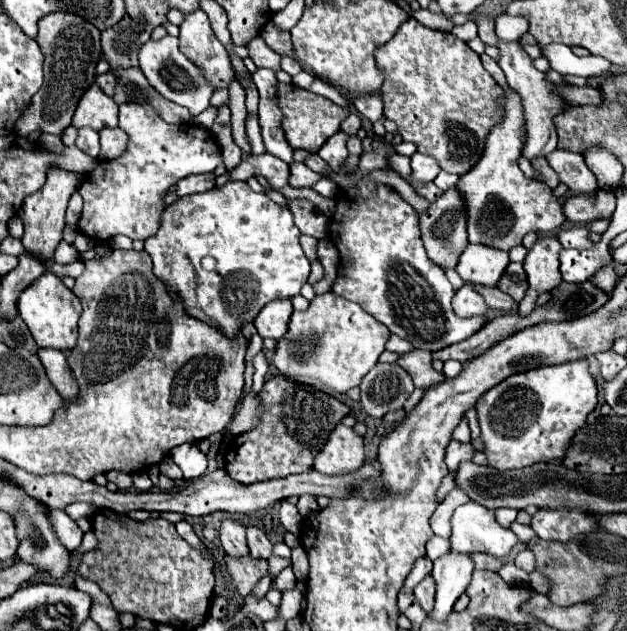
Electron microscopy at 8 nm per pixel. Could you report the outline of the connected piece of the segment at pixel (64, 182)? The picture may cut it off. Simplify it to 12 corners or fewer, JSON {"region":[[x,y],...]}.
{"region":[[50,167],[26,195],[26,251],[46,261],[62,241],[66,203],[80,173]]}

